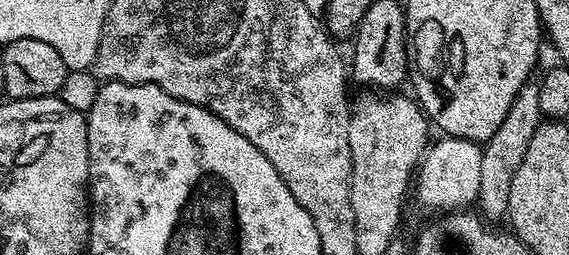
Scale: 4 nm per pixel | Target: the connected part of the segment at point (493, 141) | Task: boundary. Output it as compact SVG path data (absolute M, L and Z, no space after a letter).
M526 84L519 92L519 96L515 96L507 116L503 116L499 132L495 132L495 136L491 136L489 141L484 143L481 151L479 190L475 201L476 208L481 209L482 219L497 218L500 214L502 217L509 213L511 180L515 180L515 172L519 172L519 164L523 164L523 156L527 156L527 144L531 144L531 136L535 136L543 121L539 108L539 90L540 85Z

